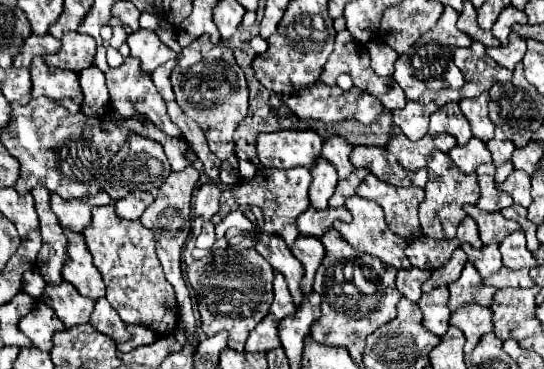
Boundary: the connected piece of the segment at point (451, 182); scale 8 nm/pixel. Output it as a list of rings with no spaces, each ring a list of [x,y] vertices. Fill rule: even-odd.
[[[433,151],[427,157],[427,171],[429,181],[425,185],[425,199],[419,205],[419,223],[425,237],[431,239],[453,239],[457,225],[467,217],[463,211],[465,203],[479,201],[479,185],[475,173],[463,173],[447,153]]]

